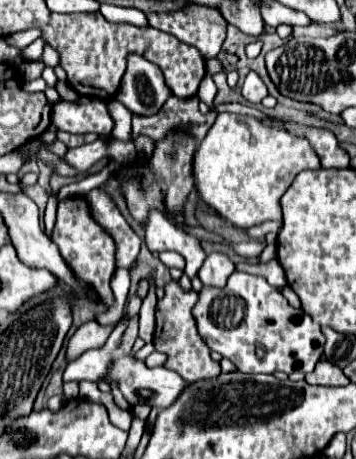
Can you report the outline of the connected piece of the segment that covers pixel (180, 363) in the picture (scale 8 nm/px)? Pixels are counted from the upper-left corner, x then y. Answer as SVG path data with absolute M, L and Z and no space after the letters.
M171 280L165 286L165 296L157 302L157 310L155 310L157 328L155 328L153 344L159 352L165 352L169 356L165 362L165 368L175 370L187 382L195 382L199 378L211 378L221 372L219 362L215 362L209 356L209 346L197 332L197 322L193 316L195 304L197 304L197 294L193 290L191 292L181 290L179 284L175 280Z

